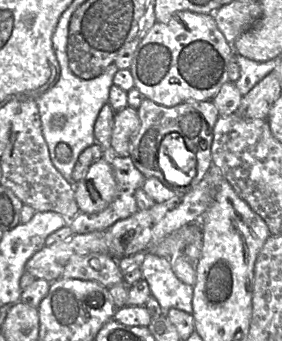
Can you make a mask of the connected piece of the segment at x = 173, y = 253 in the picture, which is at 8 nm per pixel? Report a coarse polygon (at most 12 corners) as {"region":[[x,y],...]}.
{"region":[[198,222],[184,225],[147,250],[166,259],[183,256],[200,234]]}

